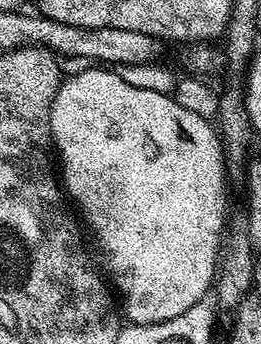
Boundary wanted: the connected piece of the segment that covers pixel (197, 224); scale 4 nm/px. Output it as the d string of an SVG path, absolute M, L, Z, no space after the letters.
M107 66L84 68L87 68L84 72L79 72L76 76L69 77L68 80L66 77L60 83L51 107L51 143L54 151L56 153L59 151L58 167L59 164L63 167L61 184L70 203L77 209L82 223L88 229L91 227L95 231L95 244L99 247L100 258L103 259L104 269L102 268L102 271L110 287L121 297L122 315L132 324L165 322L183 314L189 306L193 306L199 299L206 297L212 291L213 281L217 275L219 242L223 238L225 221L229 215L229 203L227 204L229 183L224 168L220 135L210 119L199 117L192 111L185 110L184 107L178 105L174 95L157 90L141 90L141 86L129 86L129 82L125 82L125 78L121 78L118 71Z

